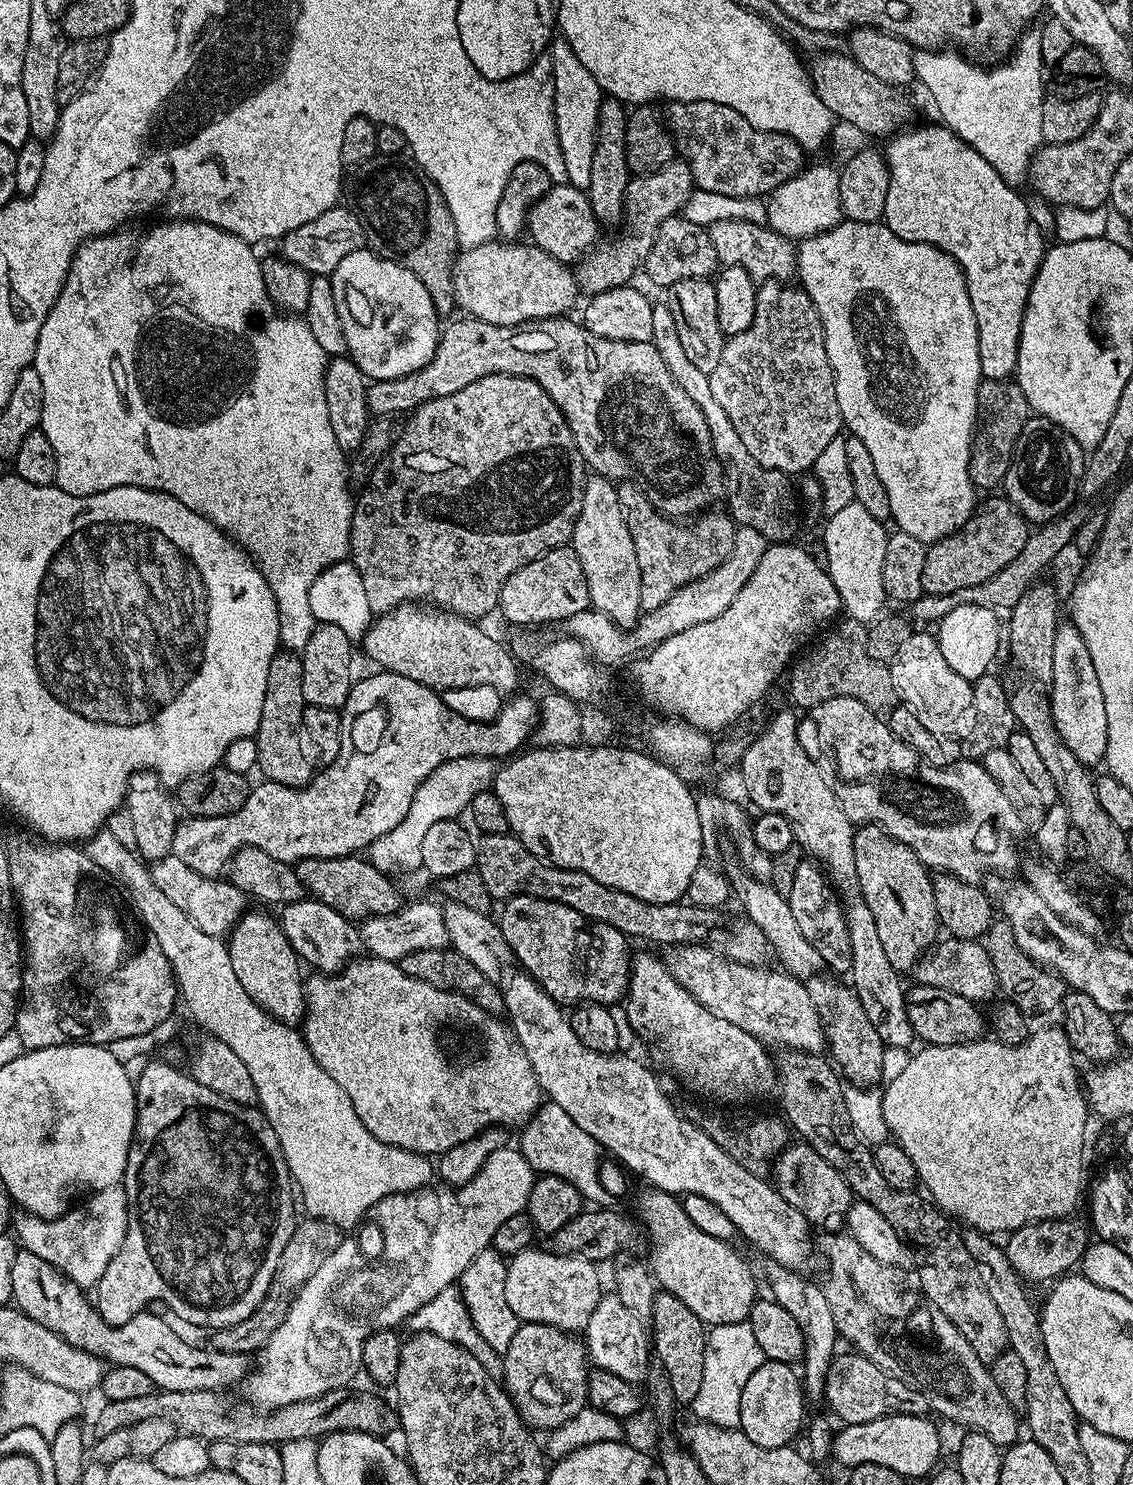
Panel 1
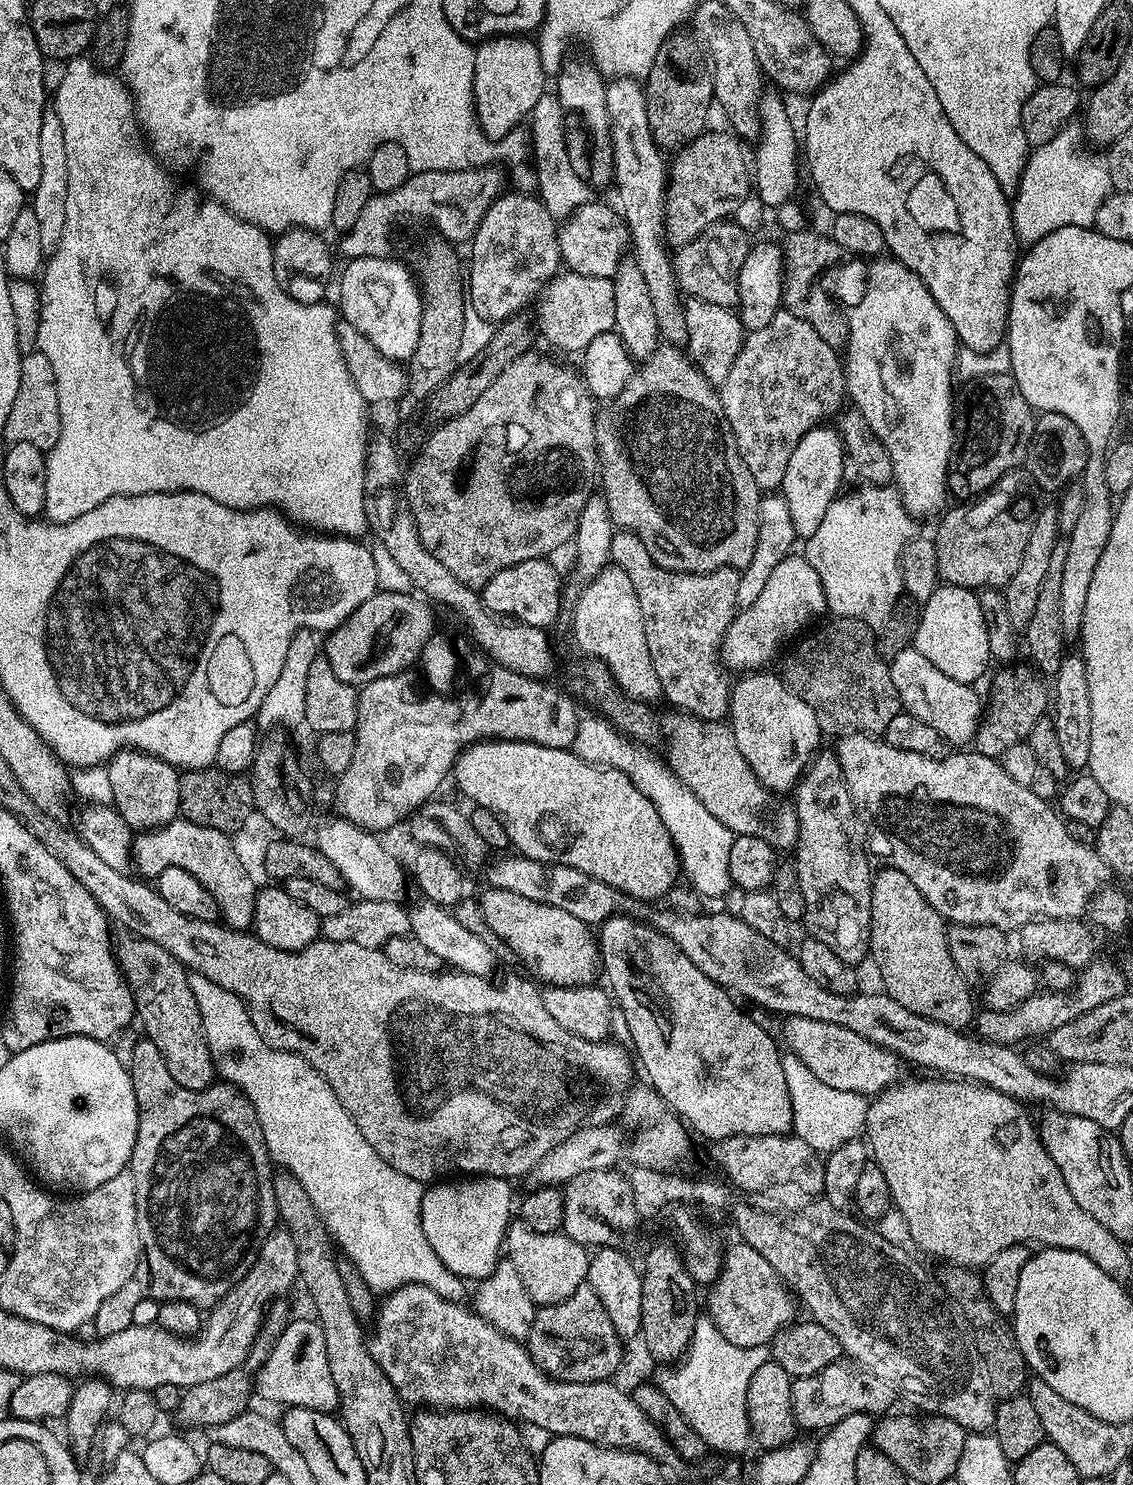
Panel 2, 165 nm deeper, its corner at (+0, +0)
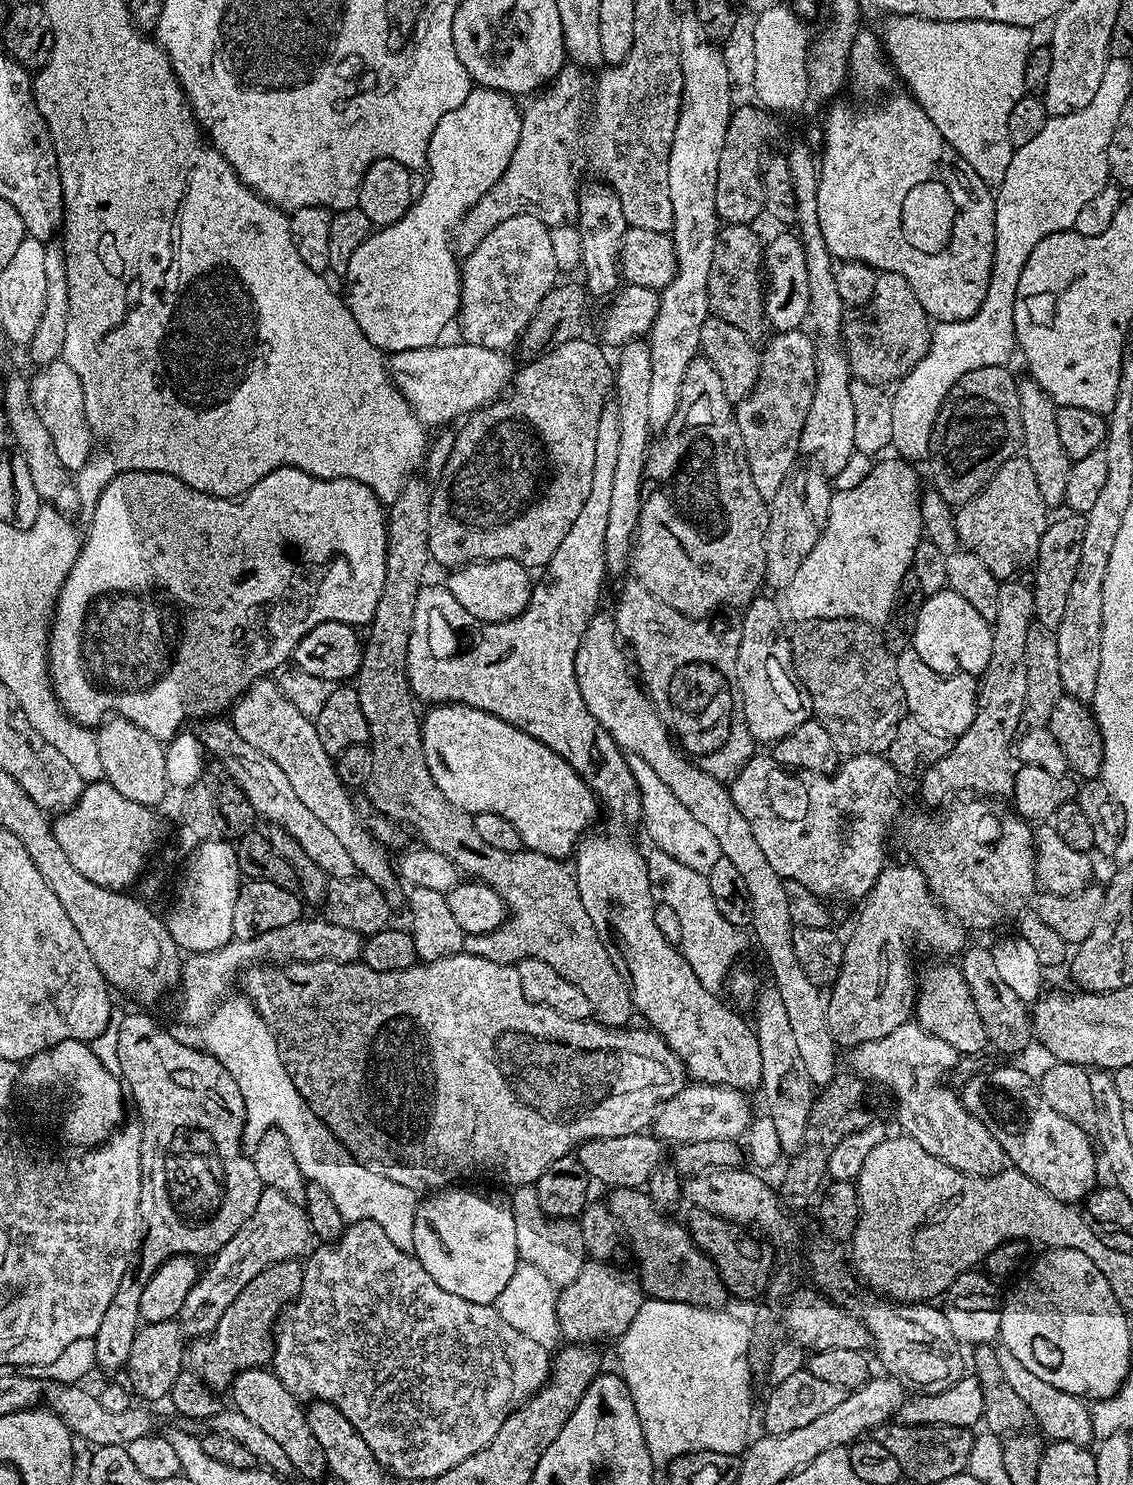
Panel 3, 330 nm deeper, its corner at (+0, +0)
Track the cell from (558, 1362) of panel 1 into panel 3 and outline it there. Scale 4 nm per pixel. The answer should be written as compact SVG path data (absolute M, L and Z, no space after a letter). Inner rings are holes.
M585 1259L582 1274L574 1278L574 1282L567 1284L565 1288L559 1289L556 1298L556 1317L560 1327L560 1335L565 1341L574 1344L599 1345L599 1340L615 1341L628 1327L630 1322L634 1322L634 1314L645 1302L645 1295L641 1289L637 1273L623 1272L620 1268L615 1268L615 1263L602 1260Z

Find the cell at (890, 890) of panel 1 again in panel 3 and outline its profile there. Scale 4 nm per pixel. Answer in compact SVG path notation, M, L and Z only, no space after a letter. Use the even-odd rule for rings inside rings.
M940 962L933 968L922 972L922 979L916 993L914 1020L934 1038L942 1038L942 1042L950 1042L954 1050L961 1056L979 1056L983 1048L989 1047L988 1035L982 1026L982 1018L978 1018L978 1010L974 1006L974 998L970 994L970 986L966 986L966 978L959 967L952 962Z

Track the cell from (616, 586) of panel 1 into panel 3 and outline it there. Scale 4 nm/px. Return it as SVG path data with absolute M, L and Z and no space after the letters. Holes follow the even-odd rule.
M597 614L592 617L576 651L574 670L582 702L586 702L586 710L590 710L592 717L600 723L600 729L614 738L621 752L642 758L642 762L646 762L646 766L650 766L650 770L654 770L654 774L658 774L658 778L670 786L670 794L674 794L674 798L678 798L678 802L682 802L682 806L694 814L697 822L706 826L714 838L718 838L721 856L730 858L730 862L734 862L737 867L738 874L742 874L742 882L746 882L746 890L750 890L750 932L756 935L756 940L768 959L768 968L772 971L771 981L778 993L782 994L783 1005L786 1006L790 1027L795 1035L795 1044L799 1047L799 1056L803 1059L813 1085L827 1085L838 1071L838 1045L834 1034L830 1034L828 1002L822 988L812 982L799 965L794 952L794 925L790 918L790 906L786 903L785 881L776 873L774 866L766 862L766 854L762 854L758 842L754 842L750 822L746 822L738 806L734 806L732 793L725 783L706 774L674 743L668 727L648 701L648 693L634 675L629 653L620 639L620 633L616 631L616 622L611 615Z

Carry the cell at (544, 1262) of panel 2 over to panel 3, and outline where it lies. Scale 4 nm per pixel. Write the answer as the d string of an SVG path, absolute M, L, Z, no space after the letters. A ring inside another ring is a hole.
M520 1186L513 1192L516 1193L510 1199L510 1207L514 1214L514 1238L518 1242L519 1259L530 1266L538 1266L557 1289L565 1288L584 1269L586 1253L579 1223L576 1220L552 1220L544 1215L542 1206L538 1206L535 1187Z

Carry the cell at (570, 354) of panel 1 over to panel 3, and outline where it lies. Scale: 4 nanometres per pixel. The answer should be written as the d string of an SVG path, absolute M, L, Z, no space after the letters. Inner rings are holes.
M697 358L690 362L690 366L686 366L686 374L674 414L664 431L651 441L648 455L644 459L642 488L644 493L640 502L636 538L632 541L632 555L630 557L630 572L634 579L654 598L658 598L658 602L666 602L666 606L678 610L683 616L708 618L711 617L710 614L715 608L737 608L740 610L751 604L761 589L765 587L766 530L768 529L769 505L760 497L758 490L754 490L754 482L750 478L747 467L742 463L740 431L736 425L734 404L733 401L726 398L726 394L722 390L722 378L718 378L718 370L714 370L714 366L710 366L708 360Z

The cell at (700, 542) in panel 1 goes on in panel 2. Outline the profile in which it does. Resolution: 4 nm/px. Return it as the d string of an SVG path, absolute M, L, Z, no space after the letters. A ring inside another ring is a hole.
M623 530L613 531L610 560L615 567L626 570L626 578L630 578L634 585L634 594L638 594L638 606L646 626L646 650L650 650L650 662L654 662L654 674L658 674L663 699L668 699L673 709L689 716L723 721L729 715L730 679L720 659L720 647L738 611L736 598L740 572L734 568L719 568L713 572L671 572L652 561L650 550L642 546L640 538Z

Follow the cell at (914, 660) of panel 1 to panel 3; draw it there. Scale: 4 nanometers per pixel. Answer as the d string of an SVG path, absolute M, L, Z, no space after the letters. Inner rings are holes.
M913 647L896 656L898 666L898 682L902 682L905 709L915 716L926 730L939 736L955 738L961 736L974 722L976 713L976 690L978 680L975 675L964 672L954 672L948 675L935 672L922 662Z

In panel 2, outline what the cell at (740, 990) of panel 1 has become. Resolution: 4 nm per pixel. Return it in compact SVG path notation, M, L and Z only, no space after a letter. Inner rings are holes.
M801 1016L787 1017L783 1023L782 1032L784 1028L784 1040L788 1043L787 1051L798 1054L798 1058L802 1058L806 1066L810 1066L810 1074L815 1074L821 1082L826 1082L826 1086L834 1086L834 1090L850 1090L872 1098L883 1092L885 1088L891 1088L901 1079L901 1058L896 1053L888 1052L884 1048L879 1048L874 1042L862 1038L862 1034L854 1034L854 1030L846 1030L830 1022L818 1022Z

